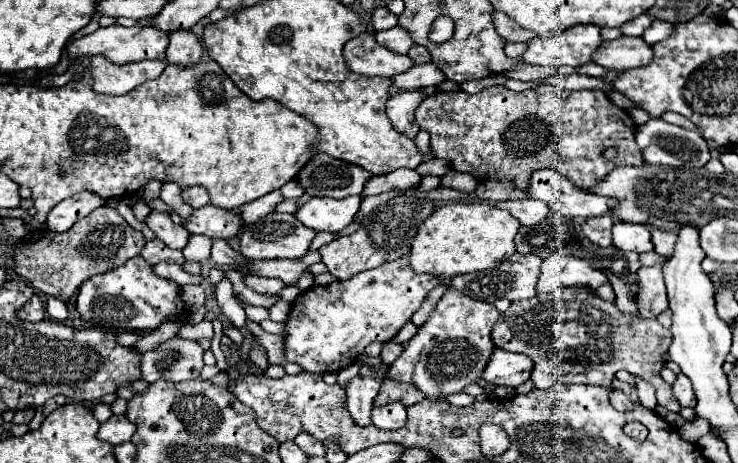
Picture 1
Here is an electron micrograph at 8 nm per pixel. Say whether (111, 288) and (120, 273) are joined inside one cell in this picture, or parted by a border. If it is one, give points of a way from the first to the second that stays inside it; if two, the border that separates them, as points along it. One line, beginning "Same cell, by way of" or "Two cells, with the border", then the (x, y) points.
Same cell, by way of (124, 280)

